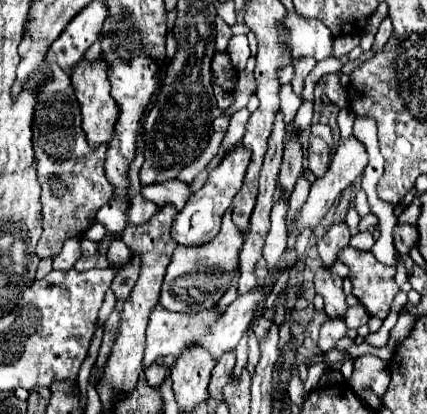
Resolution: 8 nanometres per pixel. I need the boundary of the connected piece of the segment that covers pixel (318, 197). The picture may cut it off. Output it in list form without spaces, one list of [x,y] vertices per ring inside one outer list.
[[[353,135],[347,137],[347,139],[341,139],[341,141],[339,141],[339,147],[337,147],[337,151],[335,151],[335,155],[333,155],[333,161],[331,161],[329,171],[325,173],[323,179],[317,179],[317,181],[311,185],[309,199],[307,199],[307,203],[301,207],[301,211],[299,211],[297,219],[295,219],[297,233],[301,233],[305,227],[315,229],[315,227],[323,221],[323,217],[325,217],[325,213],[329,211],[329,207],[333,205],[333,201],[341,195],[341,191],[347,189],[357,177],[361,177],[361,173],[363,173],[365,167],[367,167],[367,151],[365,151],[365,145],[363,145],[357,137],[353,137]]]

